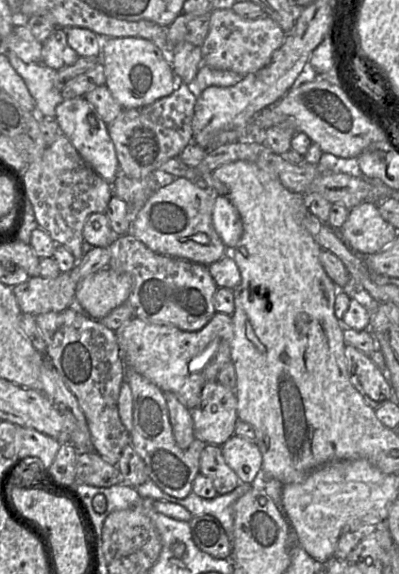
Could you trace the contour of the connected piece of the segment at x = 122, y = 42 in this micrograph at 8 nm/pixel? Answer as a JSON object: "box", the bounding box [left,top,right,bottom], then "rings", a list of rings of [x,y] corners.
{"box":[101,37,177,109],"rings":[[[114,37],[102,40],[101,63],[105,85],[123,109],[150,105],[170,95],[177,84],[177,76],[165,60],[162,50],[153,42],[138,37]]]}

